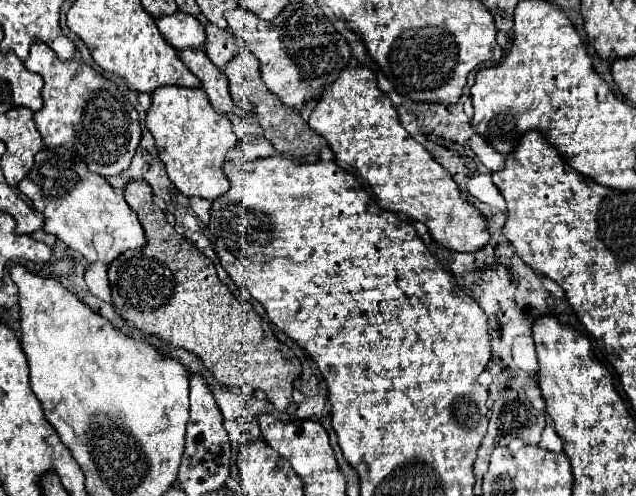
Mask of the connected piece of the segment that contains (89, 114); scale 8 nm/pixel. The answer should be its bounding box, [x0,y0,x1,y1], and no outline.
[24,41,140,177]

